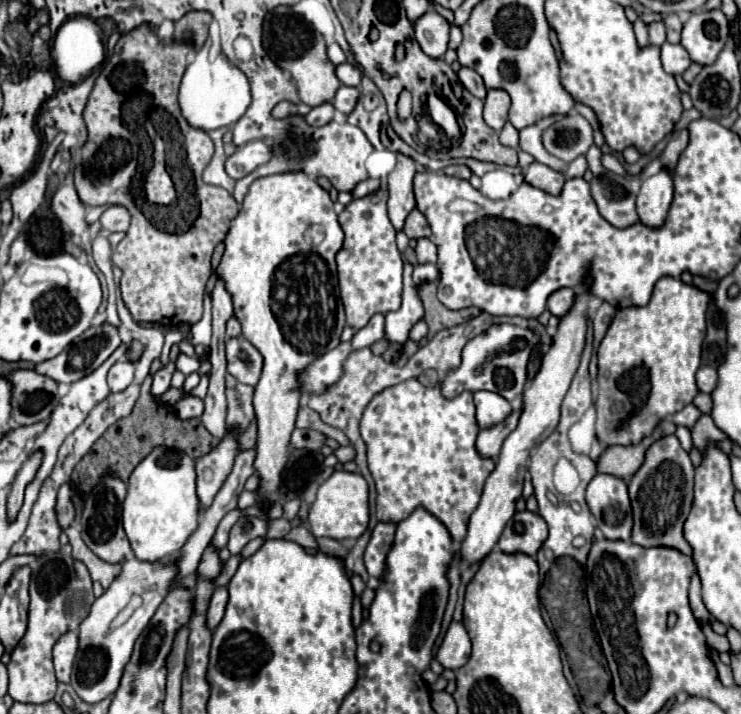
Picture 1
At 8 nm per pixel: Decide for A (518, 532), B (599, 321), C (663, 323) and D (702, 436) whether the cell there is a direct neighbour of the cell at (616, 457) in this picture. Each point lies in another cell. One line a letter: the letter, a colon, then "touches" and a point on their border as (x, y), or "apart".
A: apart
B: apart
C: touches (633, 444)
D: apart

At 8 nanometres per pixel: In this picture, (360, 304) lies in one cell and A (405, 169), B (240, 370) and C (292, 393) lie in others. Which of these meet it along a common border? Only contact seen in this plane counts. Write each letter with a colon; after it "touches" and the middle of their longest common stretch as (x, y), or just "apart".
A: touches (387, 209)
B: apart
C: touches (335, 258)

